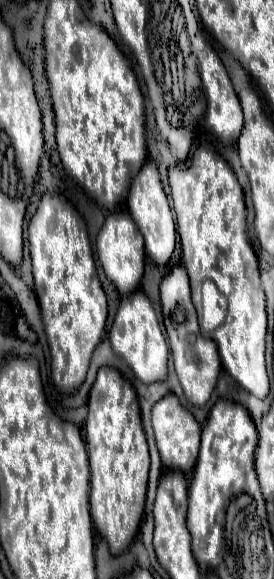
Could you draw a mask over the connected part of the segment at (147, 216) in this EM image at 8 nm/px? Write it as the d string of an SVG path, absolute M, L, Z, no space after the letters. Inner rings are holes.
M147 160L141 166L141 170L137 172L137 176L133 178L131 188L129 188L129 196L127 196L127 206L129 206L129 214L133 216L135 224L143 232L147 256L159 266L167 264L173 254L173 248L175 248L175 222L173 222L169 200L163 192L163 186L161 186L157 164L153 160Z

